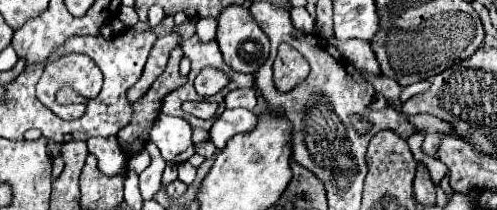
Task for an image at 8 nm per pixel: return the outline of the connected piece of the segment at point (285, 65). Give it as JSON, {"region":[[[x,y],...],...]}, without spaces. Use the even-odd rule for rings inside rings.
{"region":[[[278,47],[274,61],[274,83],[278,91],[282,93],[292,91],[298,83],[306,79],[308,73],[310,73],[308,61],[294,47]]]}

